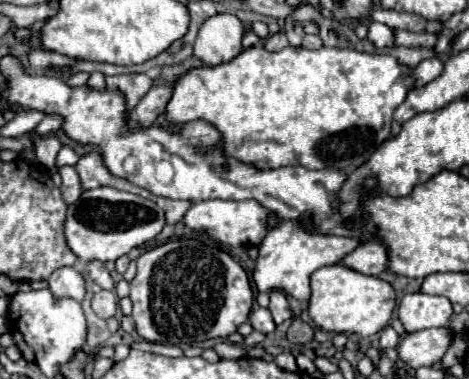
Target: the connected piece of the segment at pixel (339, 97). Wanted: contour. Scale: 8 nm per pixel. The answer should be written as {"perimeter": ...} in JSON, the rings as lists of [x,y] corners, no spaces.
{"perimeter":[[[255,45],[249,47],[245,51],[241,51],[233,61],[229,63],[221,63],[217,67],[203,67],[203,69],[193,69],[187,75],[179,77],[175,81],[175,91],[171,101],[167,103],[167,119],[173,125],[181,125],[181,123],[189,123],[195,119],[203,119],[211,125],[215,125],[221,135],[223,135],[223,151],[231,157],[237,157],[243,163],[251,163],[257,165],[259,169],[273,169],[273,167],[283,167],[283,165],[303,165],[307,169],[339,169],[339,171],[353,171],[357,167],[361,167],[361,163],[367,163],[369,157],[373,155],[373,151],[377,151],[377,147],[391,135],[391,123],[393,123],[393,113],[395,109],[405,101],[407,93],[415,89],[415,75],[413,75],[413,67],[405,67],[403,63],[399,63],[397,59],[393,59],[391,55],[383,53],[361,53],[355,49],[329,49],[329,47],[321,47],[321,49],[305,49],[305,47],[285,47],[283,51],[277,53],[269,53],[265,51],[263,45]]]}

